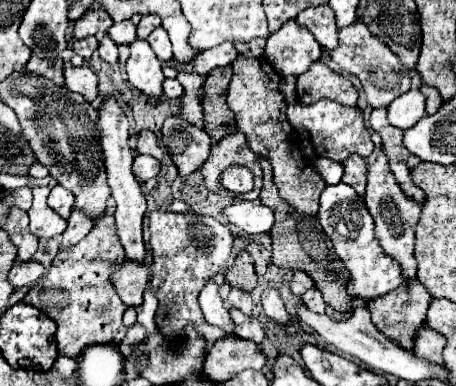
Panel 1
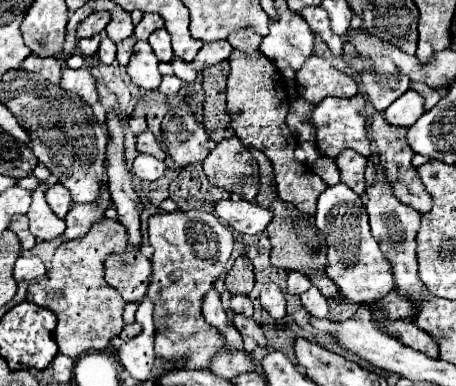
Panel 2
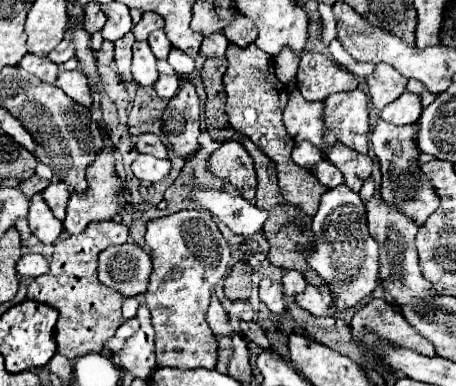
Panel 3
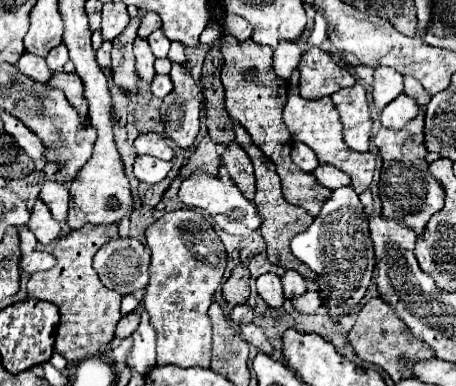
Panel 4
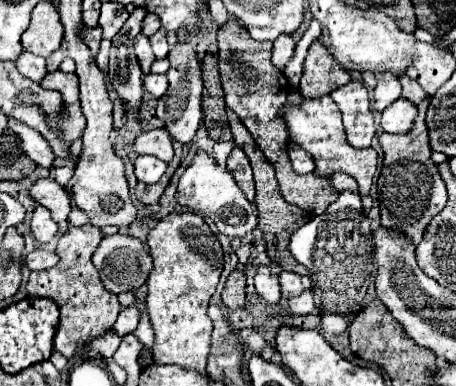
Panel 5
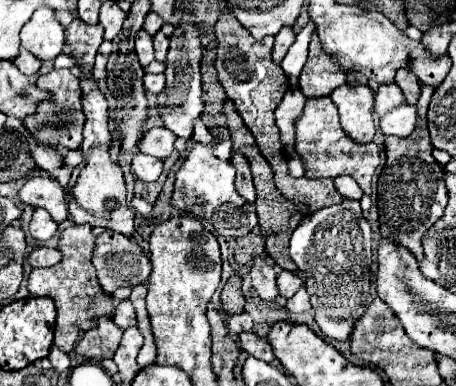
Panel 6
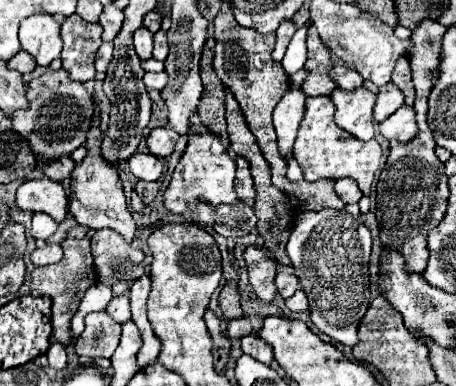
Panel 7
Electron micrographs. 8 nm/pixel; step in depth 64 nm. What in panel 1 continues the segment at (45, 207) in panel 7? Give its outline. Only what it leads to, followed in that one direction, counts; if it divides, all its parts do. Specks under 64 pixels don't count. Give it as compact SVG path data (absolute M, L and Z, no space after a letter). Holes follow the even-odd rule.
M54 186L50 196L48 196L48 204L54 212L58 212L62 218L68 218L72 212L72 204L74 204L74 196L70 190L66 190L64 186Z

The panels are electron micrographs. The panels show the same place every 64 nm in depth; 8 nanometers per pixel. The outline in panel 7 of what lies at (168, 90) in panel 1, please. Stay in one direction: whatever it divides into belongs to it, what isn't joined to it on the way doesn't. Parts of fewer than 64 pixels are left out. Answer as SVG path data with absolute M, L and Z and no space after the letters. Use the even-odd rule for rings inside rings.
M148 72L148 74L144 74L144 84L146 84L148 90L158 90L160 92L166 86L166 80L168 80L166 72L160 72L160 74Z

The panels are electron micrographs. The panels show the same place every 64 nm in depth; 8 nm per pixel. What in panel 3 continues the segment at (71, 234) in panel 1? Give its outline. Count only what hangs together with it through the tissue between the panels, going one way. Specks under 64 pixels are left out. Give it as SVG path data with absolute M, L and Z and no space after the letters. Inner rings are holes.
M104 140L104 152L100 152L100 156L96 156L92 168L88 168L88 192L84 196L80 194L72 194L70 202L68 202L68 210L66 210L66 218L64 218L64 230L68 234L80 234L86 230L86 226L90 222L98 222L98 220L110 220L114 214L122 212L124 208L124 192L126 188L120 188L120 184L124 182L124 178L120 178L116 174L116 160L114 160L114 152L110 148L110 142Z

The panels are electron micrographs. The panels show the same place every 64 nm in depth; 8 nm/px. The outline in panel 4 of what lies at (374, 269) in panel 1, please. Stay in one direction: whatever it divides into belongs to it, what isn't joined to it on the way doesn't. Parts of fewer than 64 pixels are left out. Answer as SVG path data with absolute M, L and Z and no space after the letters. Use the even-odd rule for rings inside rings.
M350 186L334 190L324 202L320 214L314 218L312 226L292 240L292 252L318 274L320 296L332 318L354 310L372 282L376 264L374 244L368 232L368 216L358 200L358 194Z

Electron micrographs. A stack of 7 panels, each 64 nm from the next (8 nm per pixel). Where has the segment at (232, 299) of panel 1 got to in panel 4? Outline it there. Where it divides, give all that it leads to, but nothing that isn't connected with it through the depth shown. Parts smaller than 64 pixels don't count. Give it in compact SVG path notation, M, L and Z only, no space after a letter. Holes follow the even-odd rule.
M238 304L234 306L234 310L230 312L230 318L238 324L244 324L244 322L252 322L252 308L248 304Z

